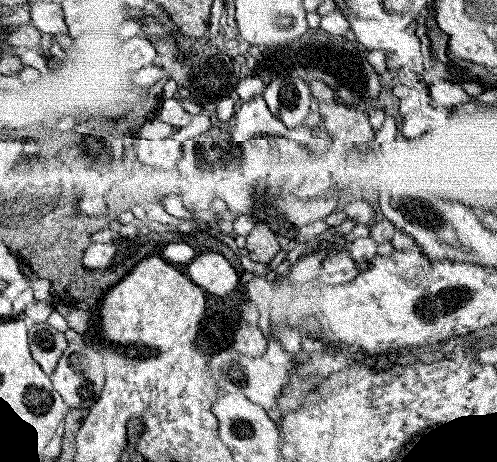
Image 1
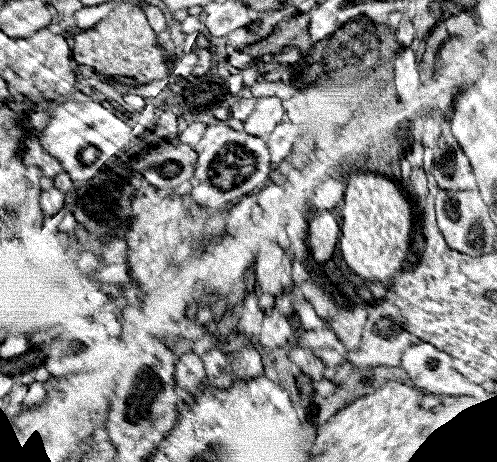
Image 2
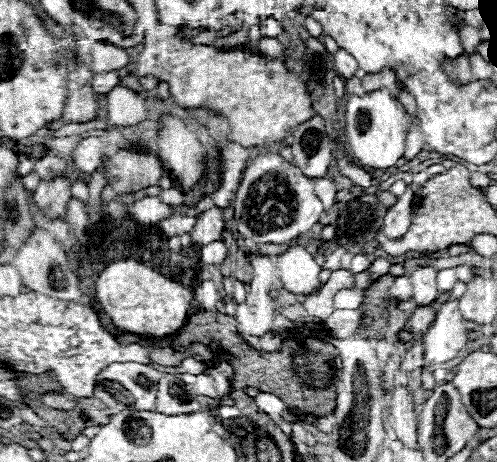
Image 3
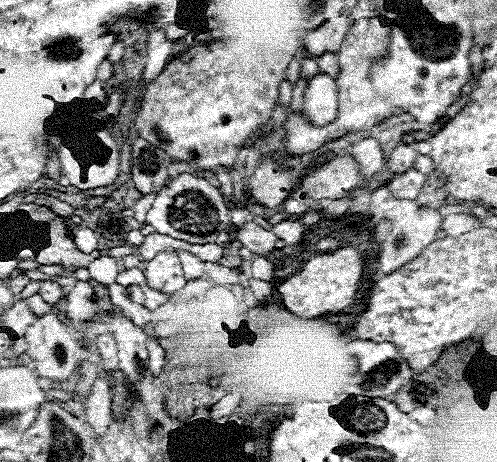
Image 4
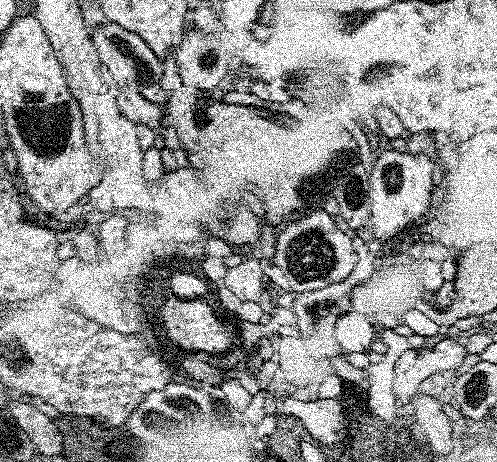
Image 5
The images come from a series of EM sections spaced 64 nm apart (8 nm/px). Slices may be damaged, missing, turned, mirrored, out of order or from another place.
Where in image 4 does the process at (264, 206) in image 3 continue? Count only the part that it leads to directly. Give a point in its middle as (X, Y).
(191, 213)

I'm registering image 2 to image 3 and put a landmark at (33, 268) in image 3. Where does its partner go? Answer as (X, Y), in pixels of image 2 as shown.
(391, 343)

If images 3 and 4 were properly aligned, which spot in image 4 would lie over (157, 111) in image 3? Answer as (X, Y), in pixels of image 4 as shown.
(293, 115)

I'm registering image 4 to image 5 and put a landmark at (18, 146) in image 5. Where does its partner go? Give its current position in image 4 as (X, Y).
(469, 52)

